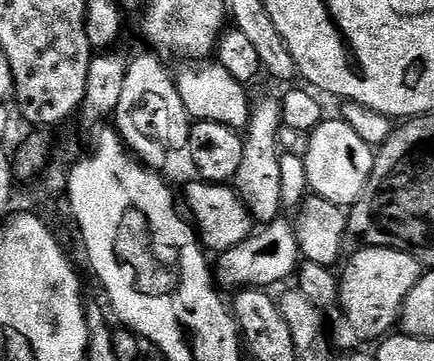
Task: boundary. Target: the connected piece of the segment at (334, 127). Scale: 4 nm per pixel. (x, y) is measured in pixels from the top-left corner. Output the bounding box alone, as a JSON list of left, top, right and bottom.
[302,120,374,208]

